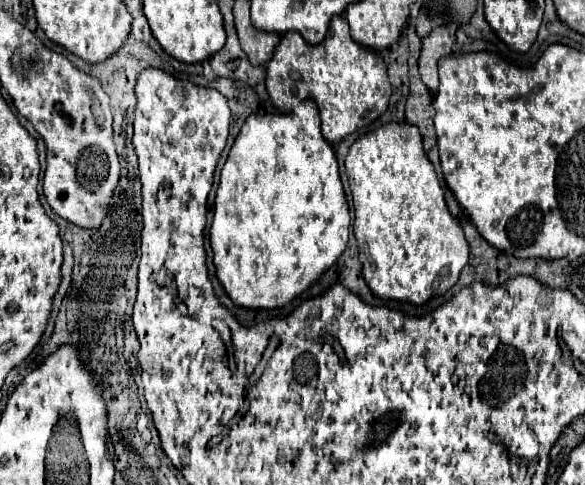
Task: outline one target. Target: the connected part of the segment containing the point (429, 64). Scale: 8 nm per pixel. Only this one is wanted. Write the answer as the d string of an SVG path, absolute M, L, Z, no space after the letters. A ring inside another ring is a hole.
M455 24L439 26L423 40L423 50L421 50L421 58L419 58L419 74L421 74L423 84L433 94L437 92L437 84L439 84L439 80L437 80L437 60L451 54L451 48L453 48L453 42L455 42L455 32L457 32Z

